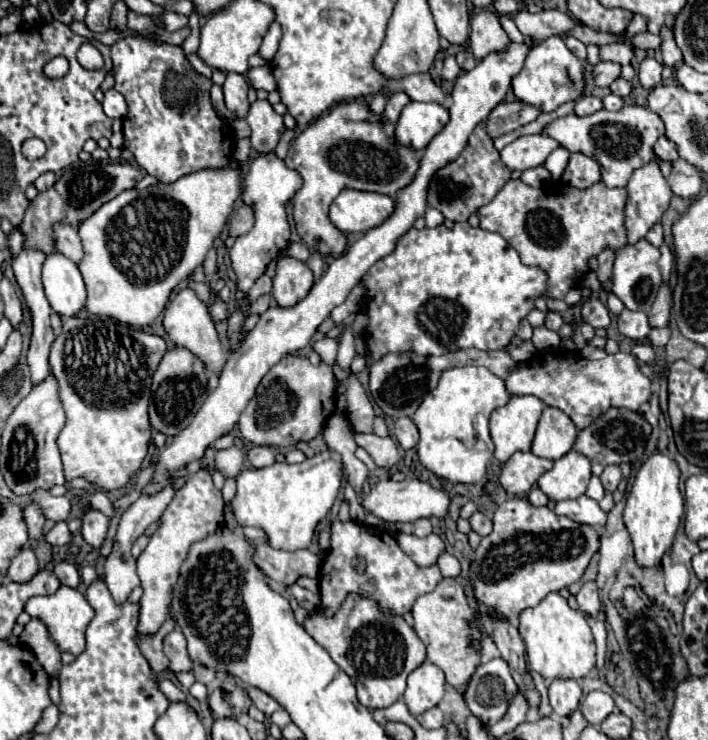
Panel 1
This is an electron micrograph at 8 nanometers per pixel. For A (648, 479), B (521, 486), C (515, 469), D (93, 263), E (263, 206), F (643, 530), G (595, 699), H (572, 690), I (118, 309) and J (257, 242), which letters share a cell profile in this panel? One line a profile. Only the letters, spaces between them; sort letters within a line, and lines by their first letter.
A F
B C
D I
E J
G
H

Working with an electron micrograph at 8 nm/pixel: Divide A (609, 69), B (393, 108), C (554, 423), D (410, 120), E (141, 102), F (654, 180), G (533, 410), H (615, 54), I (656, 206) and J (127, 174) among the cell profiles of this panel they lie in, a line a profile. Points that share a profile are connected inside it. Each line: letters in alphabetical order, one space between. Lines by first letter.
A
B
C
D
E
F I
G
H
J

